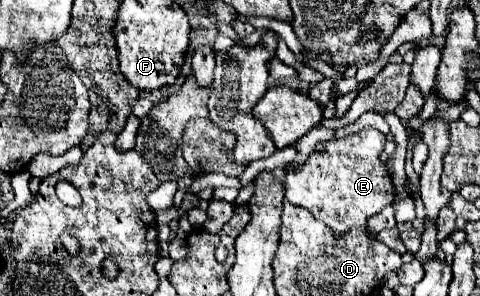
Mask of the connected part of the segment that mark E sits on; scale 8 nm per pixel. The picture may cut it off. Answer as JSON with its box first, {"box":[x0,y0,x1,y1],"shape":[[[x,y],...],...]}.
{"box":[285,128,395,232],"shape":[[[365,128],[365,136],[357,132],[341,140],[325,142],[325,152],[313,152],[301,168],[287,172],[285,200],[307,208],[315,220],[325,222],[335,232],[365,228],[371,216],[395,200],[395,188],[385,164],[379,160],[383,146],[385,136],[375,128]]]}

